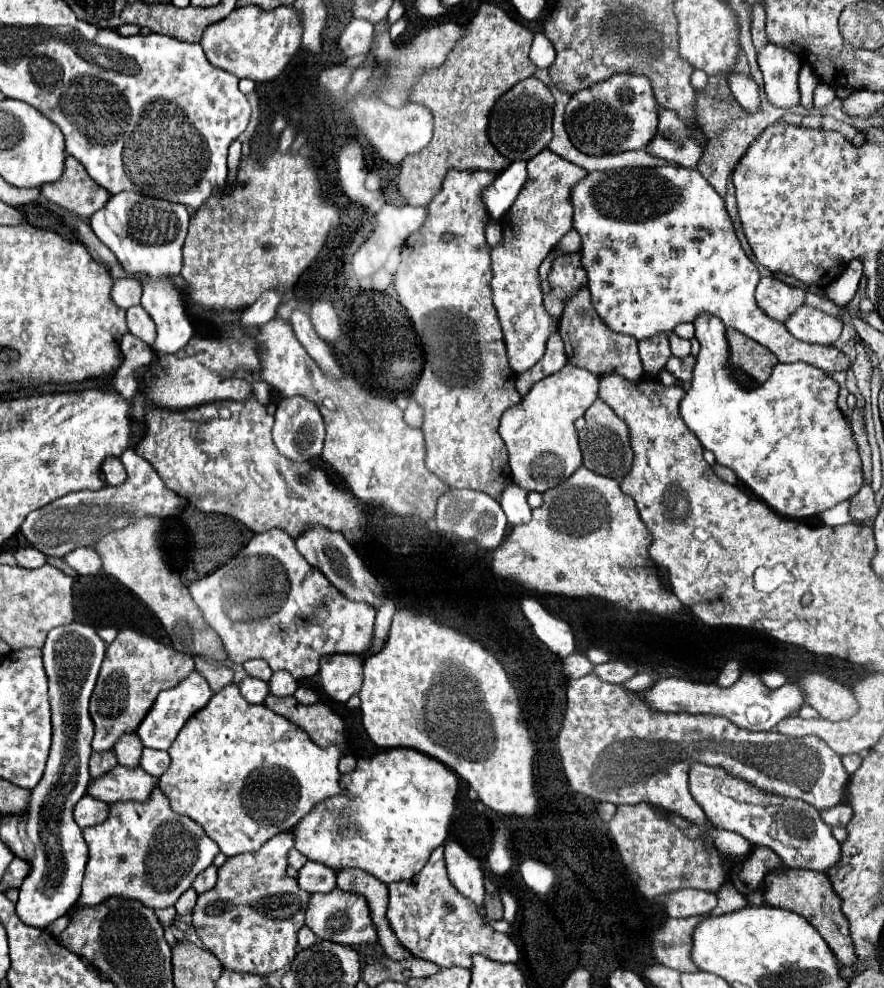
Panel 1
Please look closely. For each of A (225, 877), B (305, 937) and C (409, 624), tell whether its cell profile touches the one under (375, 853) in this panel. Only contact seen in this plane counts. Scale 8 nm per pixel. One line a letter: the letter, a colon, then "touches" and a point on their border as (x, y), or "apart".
A: touches (294, 837)
B: apart
C: touches (427, 755)

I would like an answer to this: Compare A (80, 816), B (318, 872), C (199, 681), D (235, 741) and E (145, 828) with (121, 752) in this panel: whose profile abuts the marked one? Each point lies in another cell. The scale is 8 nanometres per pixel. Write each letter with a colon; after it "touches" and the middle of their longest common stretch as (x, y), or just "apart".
A: apart
B: apart
C: touches (140, 739)
D: apart
E: apart

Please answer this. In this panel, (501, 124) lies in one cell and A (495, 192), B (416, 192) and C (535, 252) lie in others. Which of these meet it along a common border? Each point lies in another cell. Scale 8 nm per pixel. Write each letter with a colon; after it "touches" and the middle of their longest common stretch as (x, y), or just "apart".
A: touches (519, 159)
B: touches (489, 118)
C: touches (536, 153)

